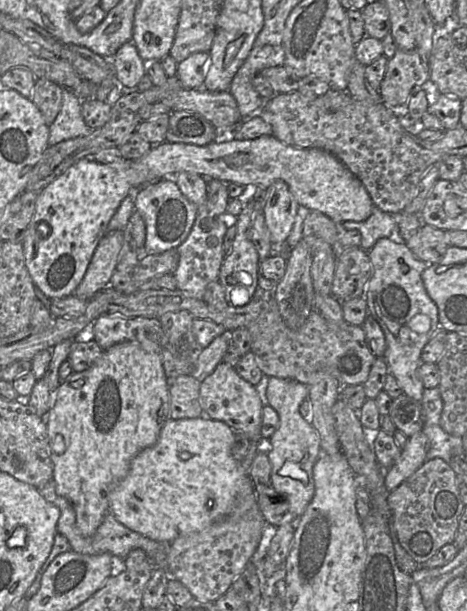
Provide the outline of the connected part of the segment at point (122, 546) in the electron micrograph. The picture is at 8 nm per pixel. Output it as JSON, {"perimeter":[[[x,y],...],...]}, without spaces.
{"perimeter":[[[53,479],[46,483],[43,487],[39,488],[39,492],[47,502],[57,506],[60,509],[60,517],[57,523],[57,533],[62,534],[67,538],[72,551],[88,555],[109,553],[112,556],[119,558],[119,563],[122,563],[132,550],[141,549],[146,553],[149,560],[152,562],[152,567],[166,567],[168,544],[156,542],[128,529],[115,519],[110,510],[104,516],[103,521],[96,532],[90,537],[85,537],[79,532],[76,526],[76,513],[72,504],[65,497],[56,493],[55,482]]]}

